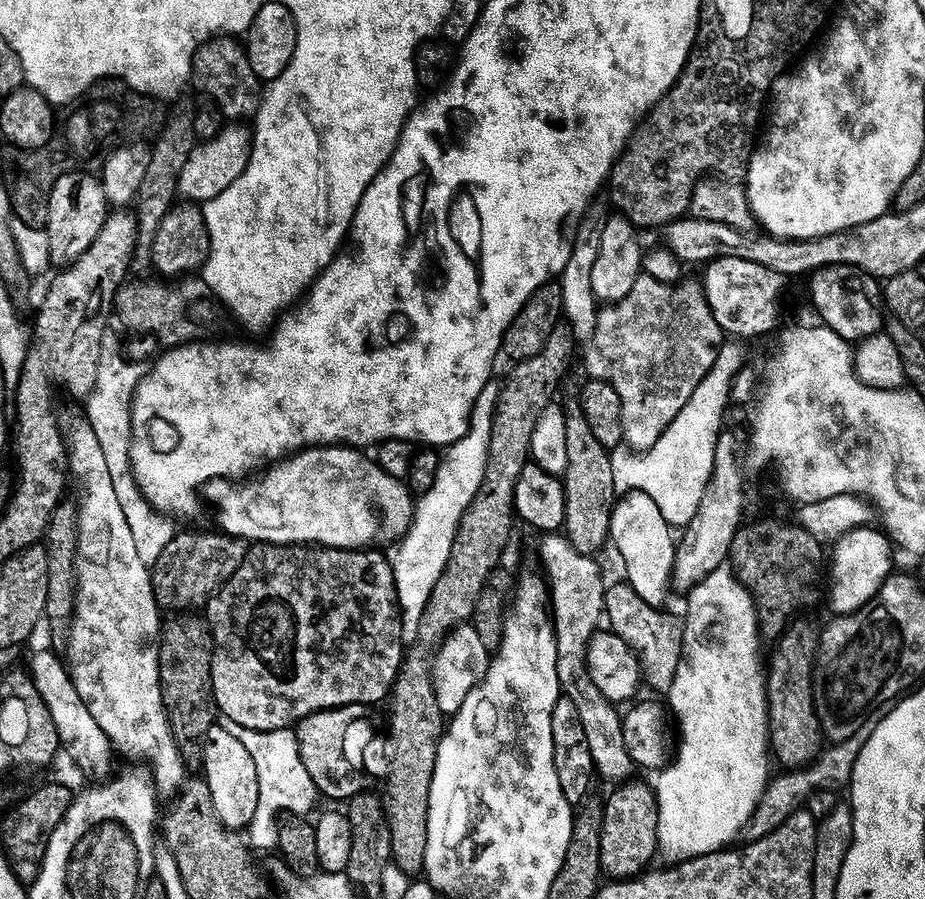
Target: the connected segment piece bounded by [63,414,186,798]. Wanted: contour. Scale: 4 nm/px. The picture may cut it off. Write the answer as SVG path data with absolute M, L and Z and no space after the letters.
M80 415L73 418L69 422L68 428L63 429L65 441L68 446L68 471L73 477L80 479L80 500L76 504L76 529L78 530L78 542L76 543L76 601L72 607L72 614L68 628L68 658L66 656L66 667L68 676L73 682L74 689L77 690L79 698L85 703L86 709L90 710L90 714L94 714L94 722L98 722L98 726L102 726L102 730L106 734L106 738L112 743L113 749L117 753L120 752L124 756L129 756L132 760L141 760L144 764L152 767L150 771L150 779L154 788L161 797L175 797L180 791L180 785L186 779L186 769L182 758L176 749L176 743L172 737L172 731L168 725L168 714L164 711L164 703L162 702L162 694L160 693L160 663L158 662L158 654L160 653L160 633L162 631L162 615L161 609L158 607L154 594L152 593L152 573L150 568L143 564L141 556L137 553L137 547L134 546L133 535L130 534L129 523L122 514L122 506L118 504L117 495L114 492L114 483L111 481L110 473L106 466L106 457L102 454L102 445L98 442L98 437L94 434L94 430L90 422Z

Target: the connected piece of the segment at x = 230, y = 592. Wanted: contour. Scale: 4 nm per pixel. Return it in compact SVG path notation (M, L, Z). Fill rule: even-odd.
M253 543L245 554L238 570L208 600L206 623L212 634L212 698L219 715L233 720L240 726L254 731L291 729L297 721L307 715L327 708L341 708L347 704L376 706L380 699L391 693L392 683L404 658L406 643L400 625L400 603L396 601L396 583L387 555L359 548L322 548L306 544L261 544Z

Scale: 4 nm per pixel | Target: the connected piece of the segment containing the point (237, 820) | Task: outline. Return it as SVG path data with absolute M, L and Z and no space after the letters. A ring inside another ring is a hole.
M220 726L206 730L204 735L202 778L210 788L212 809L221 824L229 830L247 829L258 804L258 776L255 774L254 761L246 748Z

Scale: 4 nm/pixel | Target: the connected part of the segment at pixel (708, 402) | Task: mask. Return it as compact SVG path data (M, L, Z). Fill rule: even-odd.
M721 347L720 353L711 370L698 382L694 394L690 394L690 402L682 406L678 418L670 422L670 426L654 442L652 448L645 452L633 452L627 446L611 449L612 469L614 470L614 486L617 493L641 491L654 498L655 505L662 512L668 525L673 529L683 529L698 510L704 491L712 477L714 466L714 448L716 438L722 431L720 423L724 420L724 407L730 404L732 381L745 363L744 352L740 348Z

